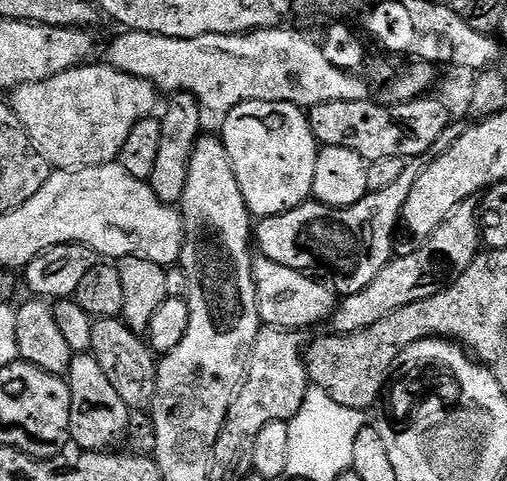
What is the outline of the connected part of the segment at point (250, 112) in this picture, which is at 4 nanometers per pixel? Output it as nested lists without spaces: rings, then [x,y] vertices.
[[[243,103],[224,114],[219,130],[243,203],[254,218],[278,217],[313,196],[319,146],[306,110],[291,103]]]

